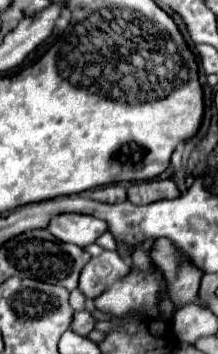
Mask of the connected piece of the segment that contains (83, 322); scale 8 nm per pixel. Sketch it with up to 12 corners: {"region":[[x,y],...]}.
{"region":[[89,311],[73,315],[73,331],[89,335],[97,319]]}

